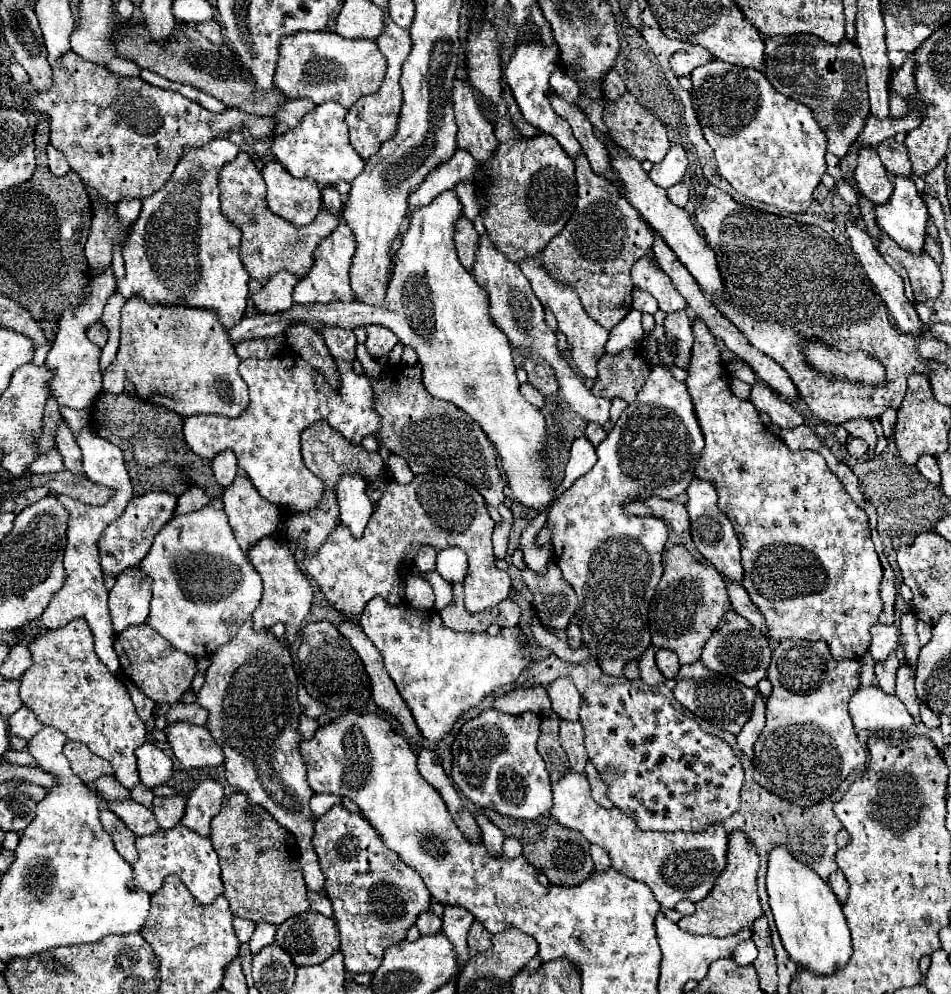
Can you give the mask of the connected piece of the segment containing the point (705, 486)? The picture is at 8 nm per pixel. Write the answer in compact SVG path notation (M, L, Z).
M694 478L692 484L688 486L688 514L690 514L690 534L696 550L726 578L734 582L742 582L744 570L740 564L740 542L738 536L730 524L730 520L722 514L718 508L718 494L716 486L708 480Z

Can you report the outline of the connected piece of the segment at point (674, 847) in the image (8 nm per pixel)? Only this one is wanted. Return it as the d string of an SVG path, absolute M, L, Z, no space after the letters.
M578 772L564 774L564 778L552 786L552 796L554 806L550 816L556 818L562 826L584 834L590 844L606 848L612 860L612 868L632 880L648 884L664 908L674 908L680 900L700 902L716 886L718 876L726 868L728 832L724 824L714 824L706 832L696 834L644 832L618 808L606 810L598 806L590 794L586 776Z

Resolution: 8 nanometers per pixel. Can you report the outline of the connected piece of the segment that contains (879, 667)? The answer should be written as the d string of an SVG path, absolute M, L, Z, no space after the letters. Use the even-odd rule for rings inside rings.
M890 654L888 660L884 662L876 662L876 678L878 678L878 686L884 692L894 692L894 680L896 680L896 670L898 670L900 662L896 658L896 654Z

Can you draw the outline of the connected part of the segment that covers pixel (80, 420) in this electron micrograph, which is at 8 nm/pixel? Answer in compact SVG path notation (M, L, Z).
M60 406L60 414L64 416L64 420L68 422L68 426L74 434L78 434L80 428L88 424L88 410L72 410L72 408Z

